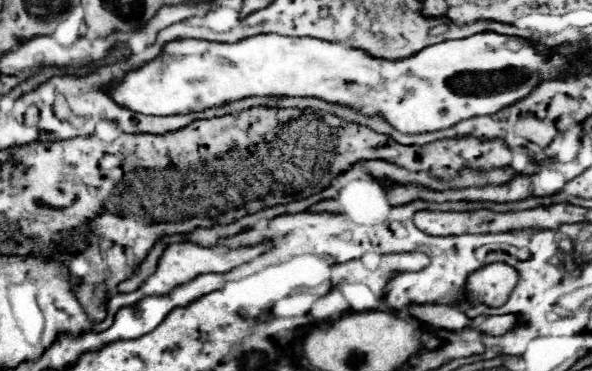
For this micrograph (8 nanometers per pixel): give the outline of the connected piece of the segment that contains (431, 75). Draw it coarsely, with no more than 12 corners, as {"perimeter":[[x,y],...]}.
{"perimeter":[[478,33],[386,61],[312,37],[168,41],[110,81],[142,115],[310,95],[402,133],[568,73]]}

